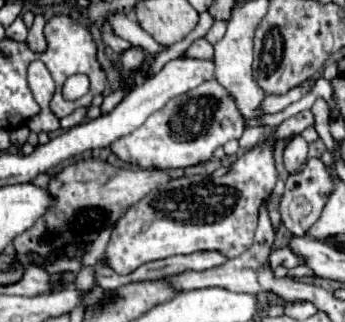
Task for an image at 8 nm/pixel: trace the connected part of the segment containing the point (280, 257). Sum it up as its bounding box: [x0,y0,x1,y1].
[267,246,303,270]

